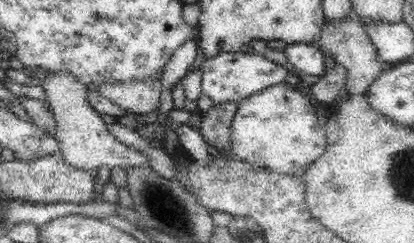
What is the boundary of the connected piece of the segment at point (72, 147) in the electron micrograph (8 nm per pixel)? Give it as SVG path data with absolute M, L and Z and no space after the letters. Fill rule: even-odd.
M60 72L60 74L42 74L42 83L45 89L46 103L50 106L55 122L53 137L57 140L59 154L76 170L83 170L88 175L98 174L100 168L122 168L128 171L130 168L140 168L147 164L144 155L130 149L120 143L106 130L106 123L98 116L98 113L88 105L86 95L89 89L78 82L72 75Z

